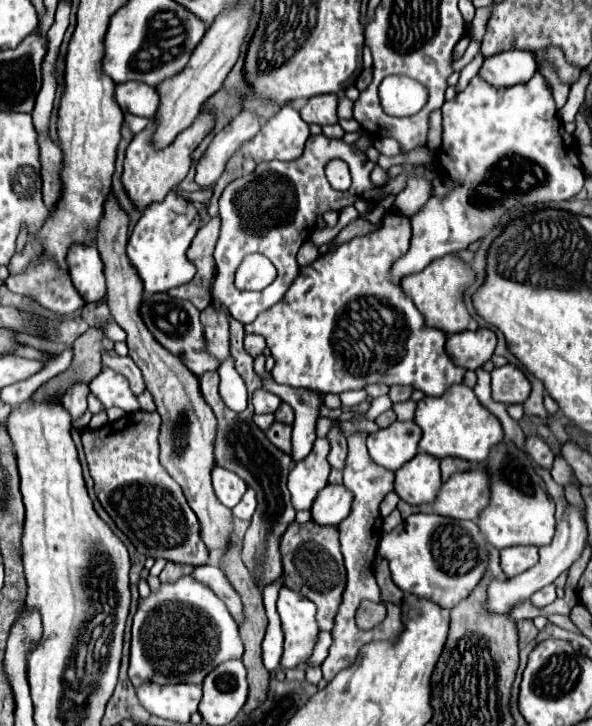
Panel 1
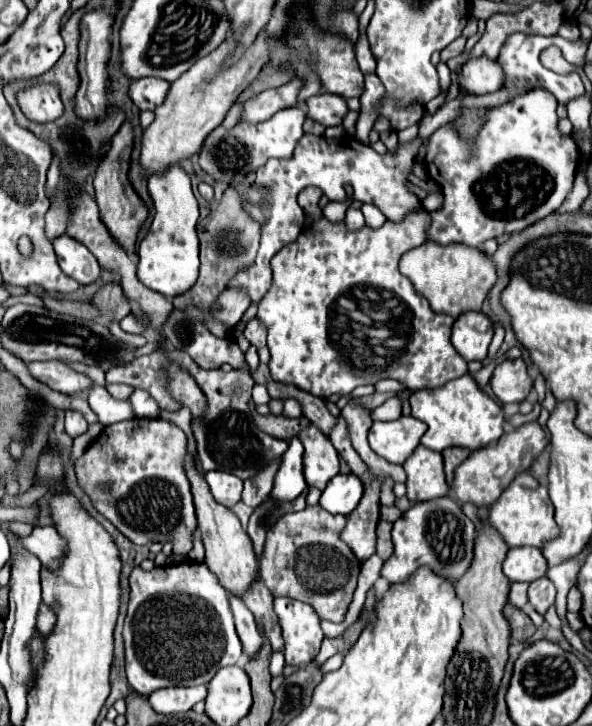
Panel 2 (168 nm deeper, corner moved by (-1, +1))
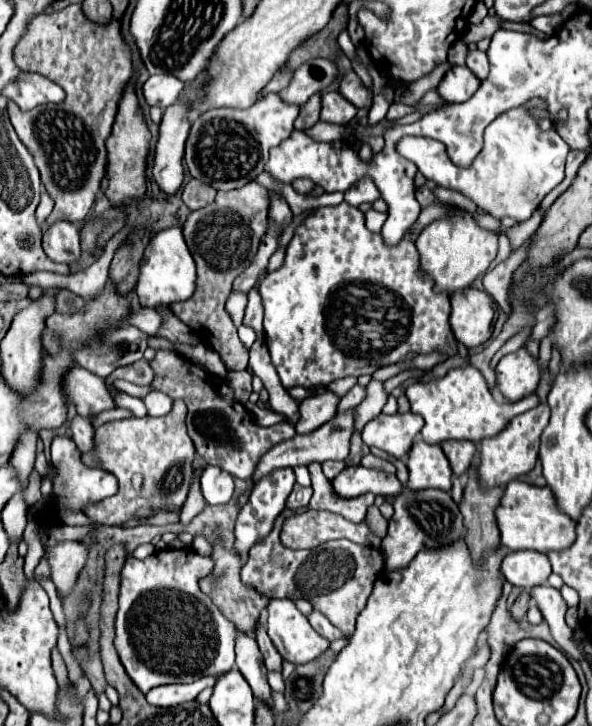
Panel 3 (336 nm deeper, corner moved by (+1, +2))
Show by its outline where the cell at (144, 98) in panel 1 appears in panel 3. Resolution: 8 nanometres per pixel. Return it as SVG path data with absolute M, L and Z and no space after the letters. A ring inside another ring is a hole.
M170 74L150 76L142 86L144 100L148 102L148 106L158 106L158 108L172 106L180 98L182 90L184 90L184 84Z

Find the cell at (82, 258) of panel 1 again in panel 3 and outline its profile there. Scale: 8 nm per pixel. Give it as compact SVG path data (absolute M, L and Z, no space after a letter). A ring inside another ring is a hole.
M56 222L48 226L44 232L42 246L46 256L54 262L62 262L68 266L80 262L80 234L78 228L70 222Z

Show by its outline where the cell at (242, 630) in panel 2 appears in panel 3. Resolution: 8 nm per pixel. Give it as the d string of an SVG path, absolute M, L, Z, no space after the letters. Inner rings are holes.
M240 630L236 634L236 666L246 678L246 682L250 684L254 696L272 706L272 698L270 698L272 690L270 684L266 682L266 666L262 662L262 654L256 644L256 638Z

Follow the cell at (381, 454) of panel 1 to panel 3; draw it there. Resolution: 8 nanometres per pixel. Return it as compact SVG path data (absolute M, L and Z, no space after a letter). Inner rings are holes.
M380 414L372 422L368 422L362 430L362 440L368 446L376 446L388 452L394 458L404 458L414 444L414 438L422 430L424 420L418 414L394 414L384 416Z

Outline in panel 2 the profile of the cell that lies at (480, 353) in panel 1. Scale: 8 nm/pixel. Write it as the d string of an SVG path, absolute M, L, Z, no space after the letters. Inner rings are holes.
M466 311L452 327L452 345L466 361L482 361L488 355L488 345L492 341L494 327L486 313Z

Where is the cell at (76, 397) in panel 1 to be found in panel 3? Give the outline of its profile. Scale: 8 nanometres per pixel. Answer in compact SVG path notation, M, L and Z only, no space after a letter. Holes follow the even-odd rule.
M78 414L70 420L70 430L72 430L72 440L76 442L76 446L82 454L90 452L94 448L94 428L92 428L90 420L86 420Z

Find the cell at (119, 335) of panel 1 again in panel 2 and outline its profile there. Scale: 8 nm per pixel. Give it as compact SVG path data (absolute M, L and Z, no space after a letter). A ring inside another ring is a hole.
M134 313L126 315L126 317L120 321L120 327L122 327L122 331L126 331L126 333L144 333L144 325L146 325L146 323L142 323Z

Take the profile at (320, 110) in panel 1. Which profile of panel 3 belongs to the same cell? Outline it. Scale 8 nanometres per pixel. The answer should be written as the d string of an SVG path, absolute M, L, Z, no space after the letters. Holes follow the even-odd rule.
M328 92L322 94L322 122L332 122L332 124L348 124L356 116L356 106L350 104L340 92Z

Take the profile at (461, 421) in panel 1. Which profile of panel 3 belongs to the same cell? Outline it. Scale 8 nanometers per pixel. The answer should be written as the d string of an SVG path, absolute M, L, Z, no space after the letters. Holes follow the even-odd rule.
M452 368L444 378L438 382L416 382L406 388L406 398L412 404L412 412L420 414L424 418L424 428L422 428L422 440L428 444L440 444L444 440L470 440L470 442L480 442L484 438L492 438L498 432L504 430L504 426L518 414L534 408L538 404L538 396L526 396L520 402L504 402L498 404L488 386L484 376L474 368Z

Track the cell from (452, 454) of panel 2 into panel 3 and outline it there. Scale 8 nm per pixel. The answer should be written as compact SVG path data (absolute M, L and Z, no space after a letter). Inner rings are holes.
M442 442L440 446L442 446L442 450L450 462L452 472L456 476L462 476L474 460L476 446L472 442Z

